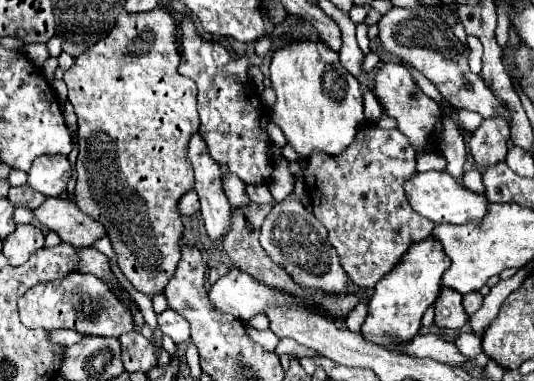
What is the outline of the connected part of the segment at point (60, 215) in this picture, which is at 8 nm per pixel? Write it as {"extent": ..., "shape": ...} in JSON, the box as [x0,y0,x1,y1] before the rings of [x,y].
{"extent":[34,169,106,248],"shape":[[[73,169],[72,178],[67,186],[66,198],[54,196],[46,198],[46,202],[34,210],[34,218],[44,224],[46,228],[58,232],[62,242],[70,242],[76,248],[88,248],[98,238],[106,236],[106,230],[100,222],[84,214],[76,202],[70,200],[70,195],[75,192],[76,171]]]}

